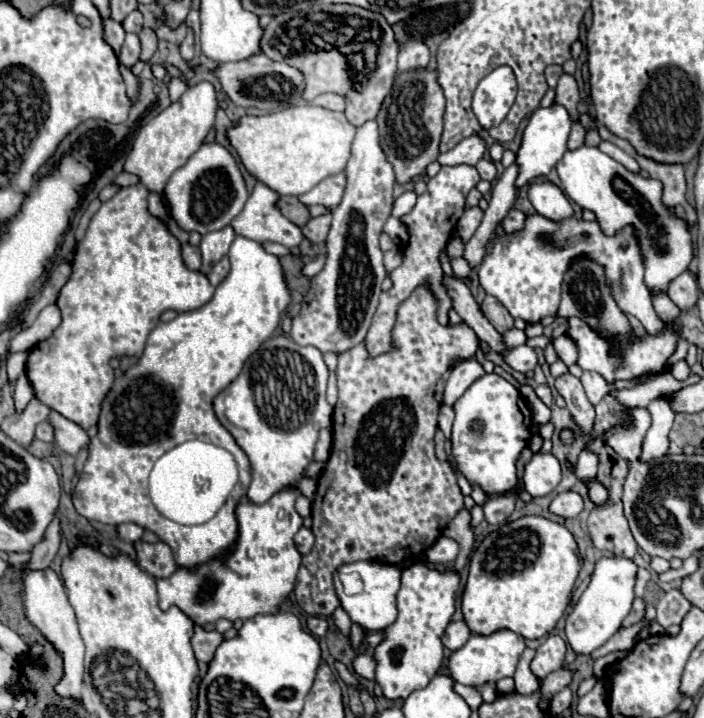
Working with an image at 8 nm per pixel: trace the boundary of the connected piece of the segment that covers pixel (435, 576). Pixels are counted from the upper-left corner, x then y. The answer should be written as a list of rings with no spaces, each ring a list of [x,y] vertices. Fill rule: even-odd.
[[[422,562],[402,568],[398,600],[398,618],[382,630],[384,640],[374,648],[376,672],[374,682],[386,698],[406,698],[414,690],[424,688],[442,664],[442,634],[456,610],[456,592],[460,576],[452,570],[436,570]]]

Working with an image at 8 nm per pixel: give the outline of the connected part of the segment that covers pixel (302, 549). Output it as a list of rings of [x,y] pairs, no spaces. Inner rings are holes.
[[[302,526],[302,528],[298,530],[294,542],[296,542],[296,548],[298,548],[300,554],[308,554],[308,552],[312,550],[312,546],[314,546],[314,534],[310,532],[310,528],[304,528],[304,526]]]

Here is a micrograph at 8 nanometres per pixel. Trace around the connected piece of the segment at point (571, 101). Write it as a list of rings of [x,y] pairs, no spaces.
[[[562,74],[560,76],[560,82],[556,86],[556,102],[562,104],[570,112],[572,120],[578,120],[576,106],[580,102],[580,90],[578,90],[576,78],[572,74]]]

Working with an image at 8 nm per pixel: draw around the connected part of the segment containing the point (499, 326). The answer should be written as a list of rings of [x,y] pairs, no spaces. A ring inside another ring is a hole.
[[[486,296],[482,300],[482,304],[480,304],[480,310],[484,312],[484,316],[488,318],[488,322],[498,332],[506,332],[506,330],[514,328],[514,318],[508,314],[508,310],[494,296]]]

